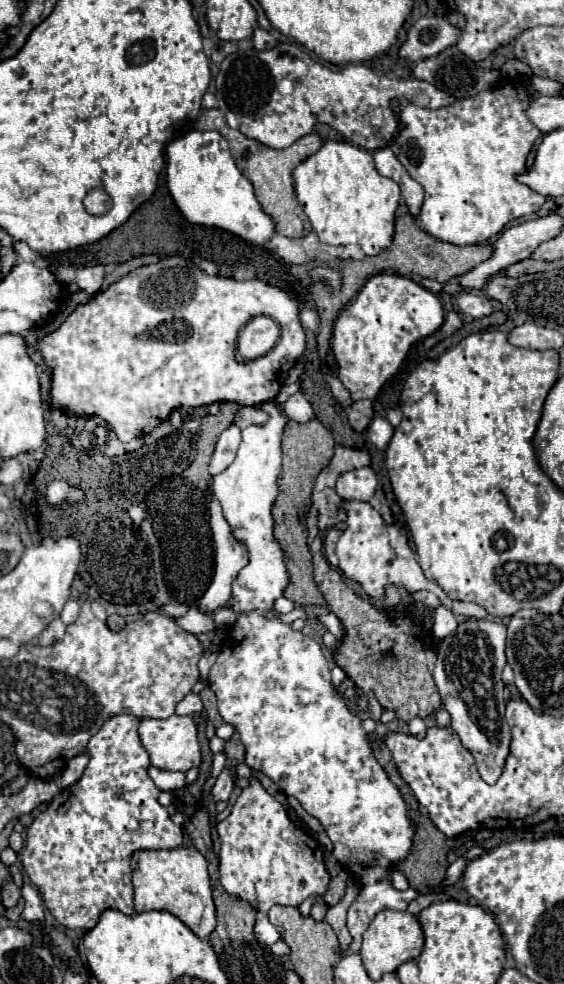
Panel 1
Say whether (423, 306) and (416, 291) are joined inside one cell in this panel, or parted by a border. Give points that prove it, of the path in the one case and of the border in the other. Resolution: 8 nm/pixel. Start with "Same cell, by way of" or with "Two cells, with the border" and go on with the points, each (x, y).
Same cell, by way of (430, 304)

